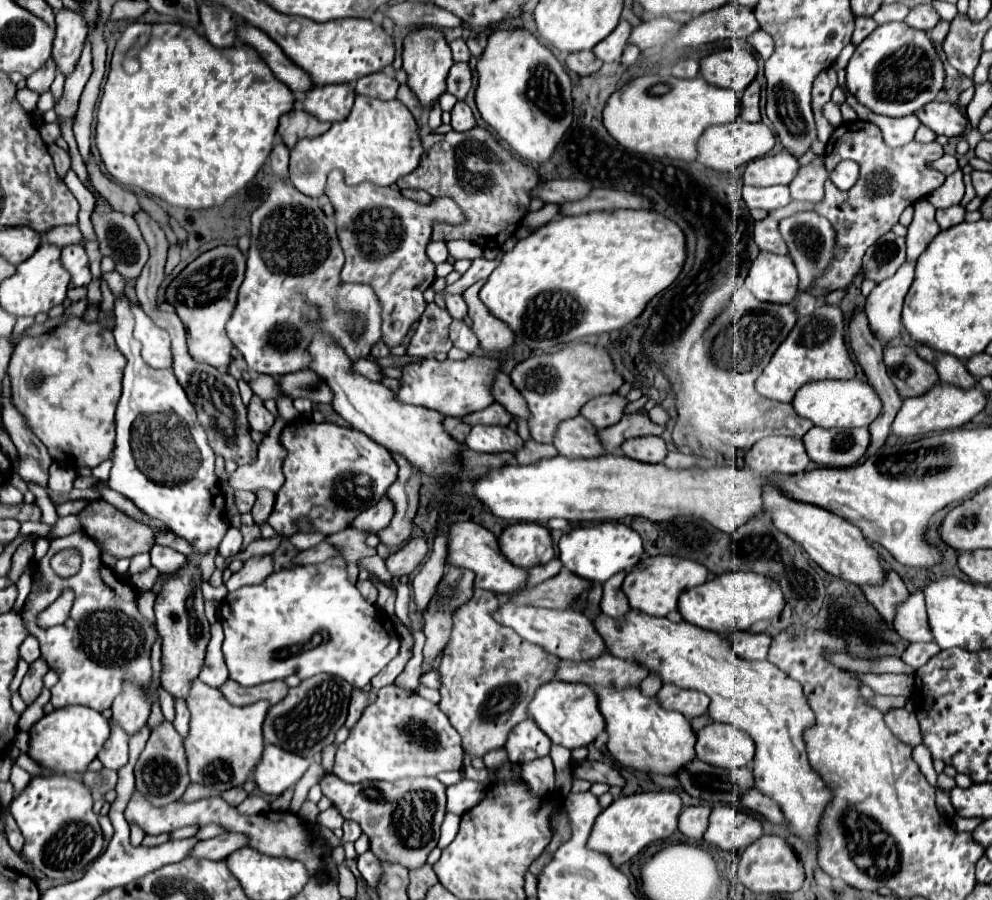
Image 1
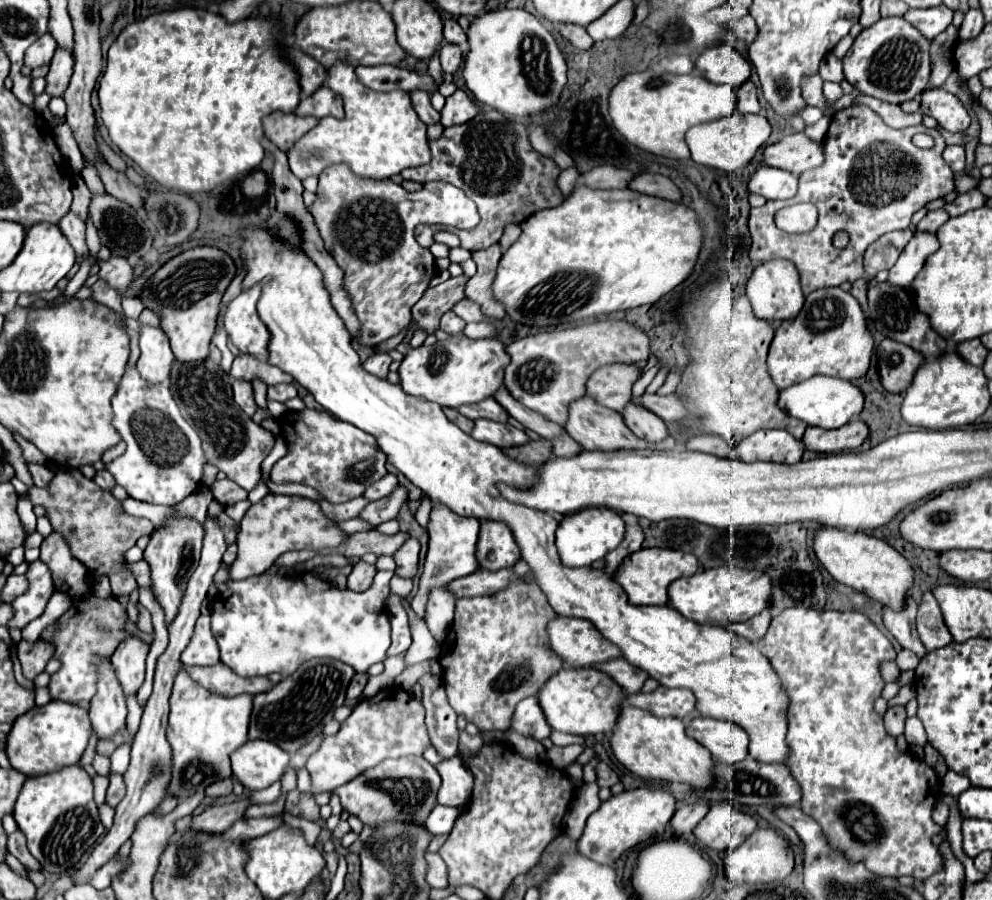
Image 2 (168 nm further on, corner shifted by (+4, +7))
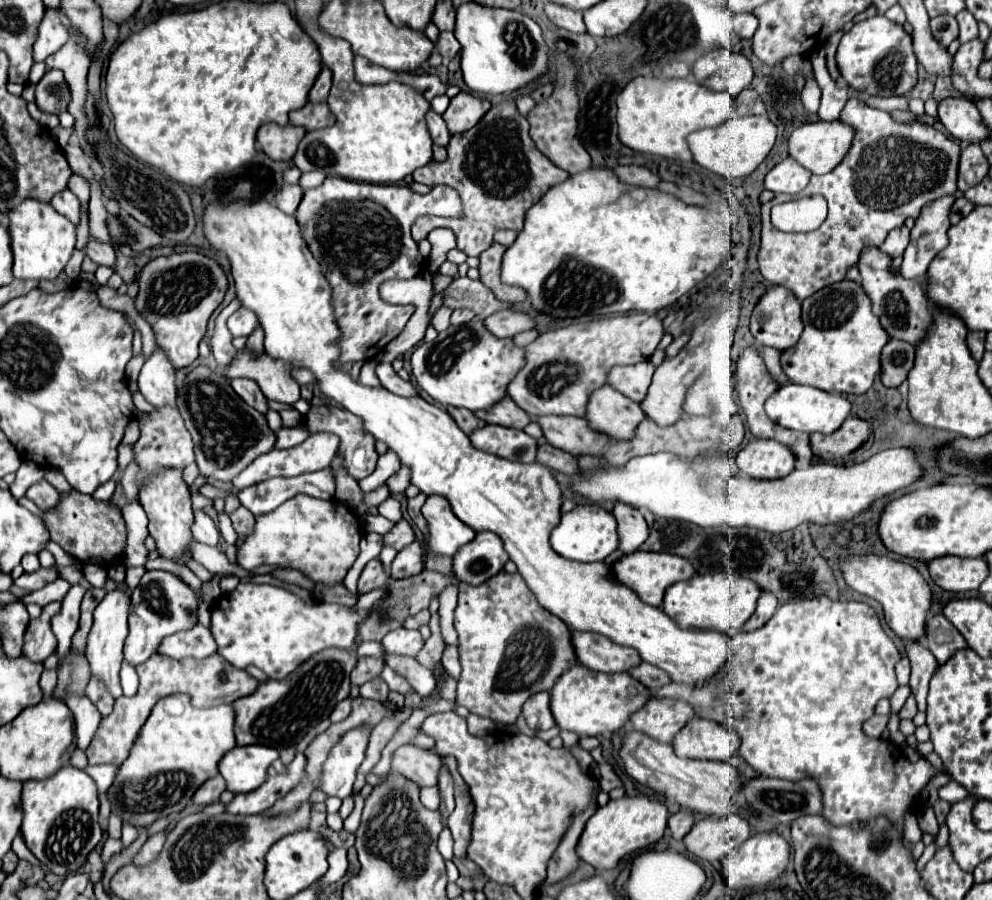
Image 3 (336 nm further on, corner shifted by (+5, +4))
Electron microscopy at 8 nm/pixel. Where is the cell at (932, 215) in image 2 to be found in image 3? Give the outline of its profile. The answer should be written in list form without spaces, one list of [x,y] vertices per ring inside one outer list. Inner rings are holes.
[[[959,196],[953,204],[953,210],[951,210],[951,224],[957,224],[961,218],[965,218],[975,206],[971,206],[971,202],[967,202],[967,198]]]

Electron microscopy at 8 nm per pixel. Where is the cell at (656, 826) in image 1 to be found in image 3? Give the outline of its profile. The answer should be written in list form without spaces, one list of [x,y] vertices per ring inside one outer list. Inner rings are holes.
[[[623,796],[621,800],[609,800],[605,806],[597,808],[597,812],[587,820],[587,826],[577,844],[577,856],[591,864],[595,870],[615,868],[625,854],[631,854],[661,840],[667,828],[667,818],[669,812],[665,804],[649,800],[647,796]]]

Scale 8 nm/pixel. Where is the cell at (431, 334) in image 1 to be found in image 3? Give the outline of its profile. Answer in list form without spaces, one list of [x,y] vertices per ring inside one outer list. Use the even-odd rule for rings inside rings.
[[[457,278],[445,288],[445,306],[449,308],[471,308],[477,316],[487,318],[499,310],[509,310],[513,306],[503,306],[487,286],[483,286],[479,280],[471,278]]]

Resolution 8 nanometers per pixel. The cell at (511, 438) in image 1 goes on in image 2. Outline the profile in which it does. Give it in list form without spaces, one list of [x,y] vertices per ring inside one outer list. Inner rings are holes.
[[[478,419],[474,421],[474,429],[470,433],[476,441],[484,441],[490,445],[496,445],[500,449],[514,447],[514,445],[524,445],[528,443],[528,435],[516,427],[508,427],[506,423],[496,423],[488,419]]]

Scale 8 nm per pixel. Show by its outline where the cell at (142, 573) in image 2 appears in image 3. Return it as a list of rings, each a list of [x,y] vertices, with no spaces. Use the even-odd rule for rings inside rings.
[[[149,570],[143,574],[139,586],[131,592],[131,610],[129,610],[129,636],[125,640],[125,660],[133,666],[145,662],[151,654],[157,652],[159,642],[165,636],[171,636],[181,630],[191,630],[197,620],[199,598],[191,586],[187,586],[179,576],[165,570]]]

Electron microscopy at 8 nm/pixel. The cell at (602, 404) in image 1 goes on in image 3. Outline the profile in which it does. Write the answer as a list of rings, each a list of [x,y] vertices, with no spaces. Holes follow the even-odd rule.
[[[639,362],[633,366],[617,366],[609,372],[609,382],[613,388],[623,392],[635,402],[641,402],[647,396],[647,386],[651,386],[651,374],[655,372],[655,364]]]

